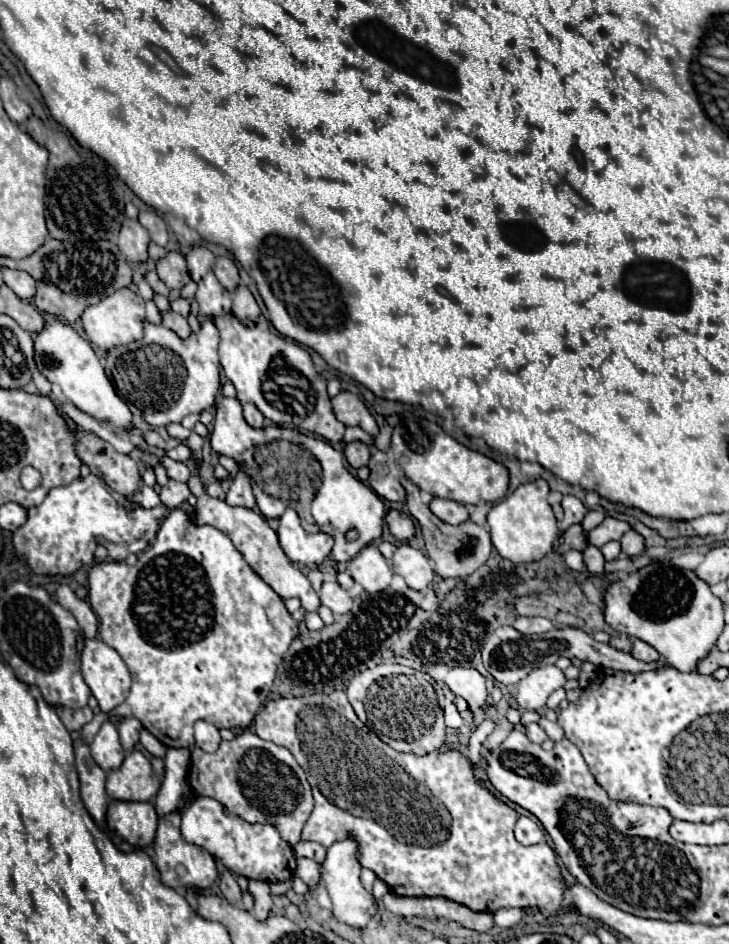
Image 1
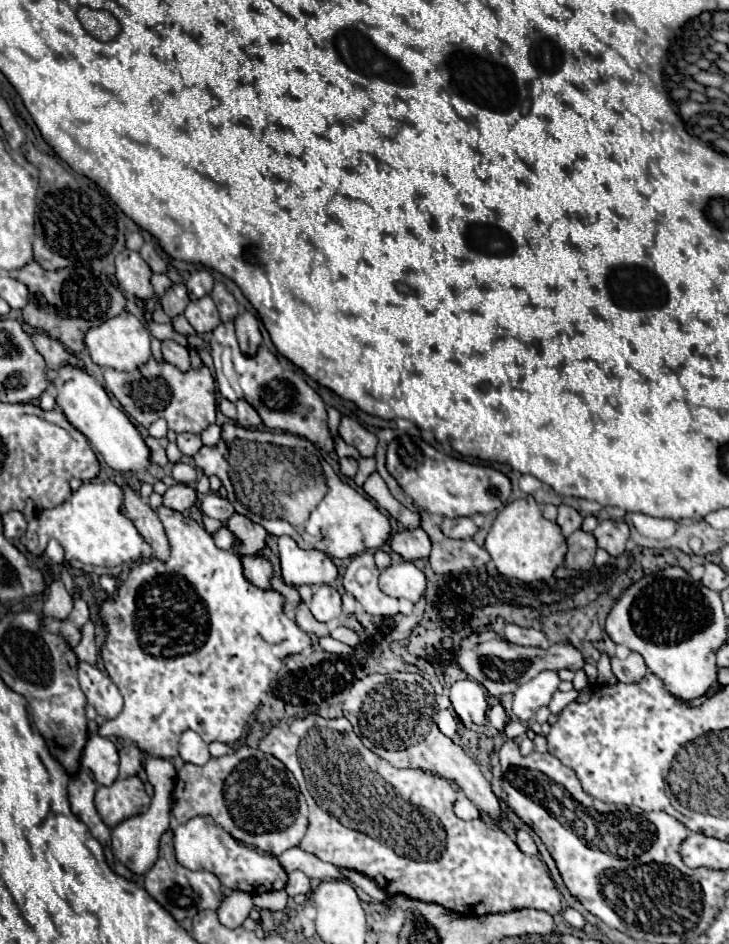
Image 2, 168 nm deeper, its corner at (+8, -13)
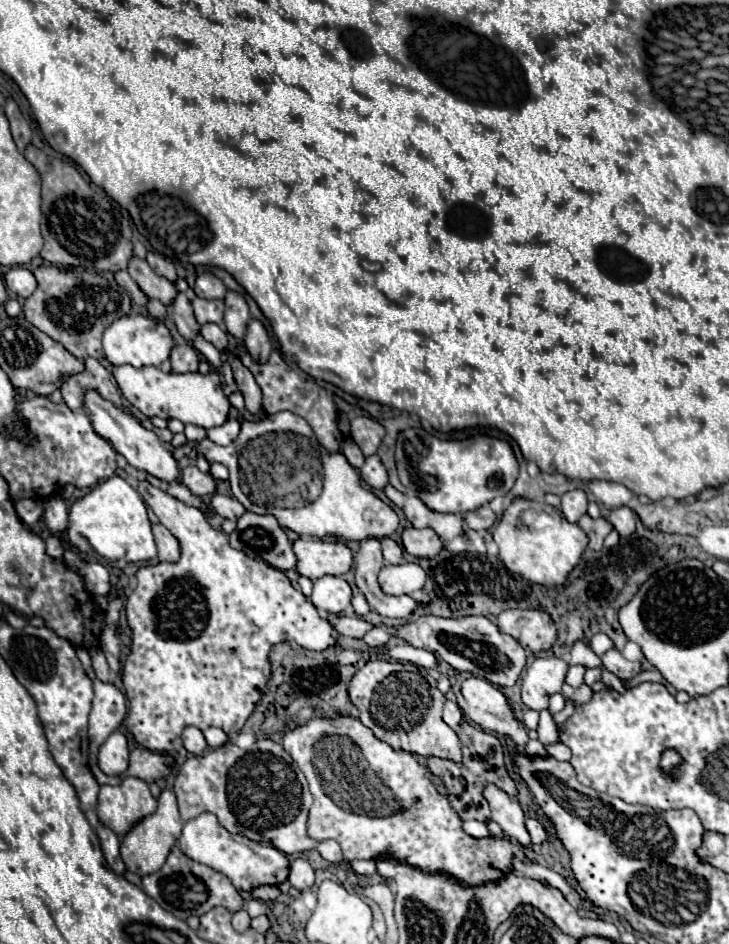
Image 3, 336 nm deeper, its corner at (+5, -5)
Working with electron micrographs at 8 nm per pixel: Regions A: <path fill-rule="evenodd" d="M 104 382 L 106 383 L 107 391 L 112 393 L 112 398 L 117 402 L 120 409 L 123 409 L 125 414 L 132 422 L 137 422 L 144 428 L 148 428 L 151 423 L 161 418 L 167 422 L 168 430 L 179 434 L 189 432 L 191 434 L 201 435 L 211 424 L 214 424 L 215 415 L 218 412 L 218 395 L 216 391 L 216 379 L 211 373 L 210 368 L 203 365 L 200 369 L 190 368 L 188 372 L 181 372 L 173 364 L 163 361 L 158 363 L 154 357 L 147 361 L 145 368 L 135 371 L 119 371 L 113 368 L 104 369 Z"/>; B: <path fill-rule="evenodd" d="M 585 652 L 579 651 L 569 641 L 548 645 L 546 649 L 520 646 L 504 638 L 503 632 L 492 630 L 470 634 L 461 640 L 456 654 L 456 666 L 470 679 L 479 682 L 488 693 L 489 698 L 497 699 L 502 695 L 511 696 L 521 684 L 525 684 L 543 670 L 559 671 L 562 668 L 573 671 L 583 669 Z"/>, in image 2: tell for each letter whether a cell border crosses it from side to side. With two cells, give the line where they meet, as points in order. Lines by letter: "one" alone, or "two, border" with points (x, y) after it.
A: one
B: one

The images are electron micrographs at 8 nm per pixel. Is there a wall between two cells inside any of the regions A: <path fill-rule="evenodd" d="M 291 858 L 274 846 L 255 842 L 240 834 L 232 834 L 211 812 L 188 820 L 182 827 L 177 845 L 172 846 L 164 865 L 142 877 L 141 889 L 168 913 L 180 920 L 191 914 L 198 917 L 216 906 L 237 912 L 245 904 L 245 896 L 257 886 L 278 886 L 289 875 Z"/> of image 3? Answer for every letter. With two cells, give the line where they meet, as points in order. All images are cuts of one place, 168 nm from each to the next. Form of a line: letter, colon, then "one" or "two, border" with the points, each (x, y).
A: two, border (178, 845), (184, 853), (195, 861), (223, 873), (244, 894)

